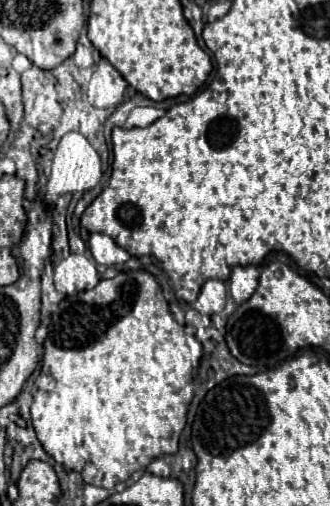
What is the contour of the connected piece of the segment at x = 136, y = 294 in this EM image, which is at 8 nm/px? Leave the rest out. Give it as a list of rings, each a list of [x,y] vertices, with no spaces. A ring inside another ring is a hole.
[[[137,271],[137,273],[117,273],[113,279],[101,279],[97,287],[91,291],[81,291],[73,297],[65,297],[55,311],[51,313],[51,331],[45,339],[45,351],[43,351],[43,361],[41,361],[41,375],[37,377],[33,385],[33,405],[31,405],[31,421],[37,433],[39,443],[43,449],[65,469],[79,471],[83,475],[85,483],[91,483],[95,487],[103,489],[115,489],[117,483],[125,483],[131,479],[135,471],[145,471],[151,459],[167,455],[167,453],[177,453],[177,441],[179,435],[185,427],[185,417],[189,403],[193,399],[193,369],[197,369],[203,348],[201,343],[185,331],[181,323],[175,321],[173,313],[169,311],[169,305],[161,293],[161,287],[157,279],[147,273],[147,271]]]

